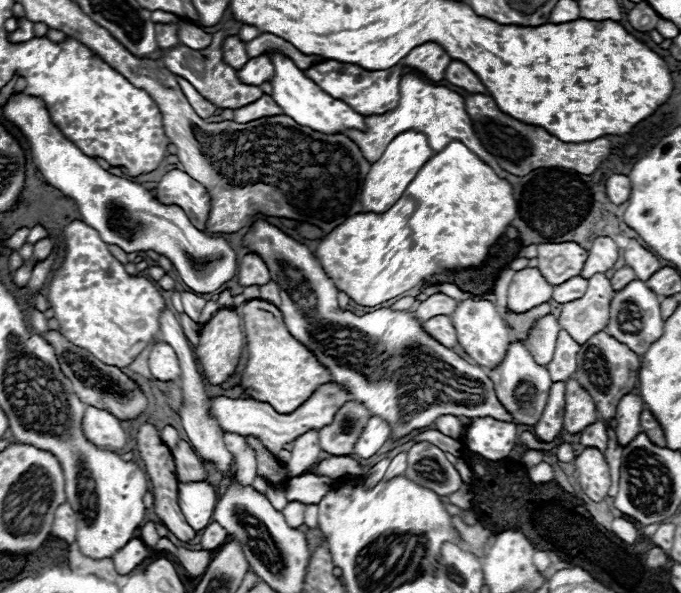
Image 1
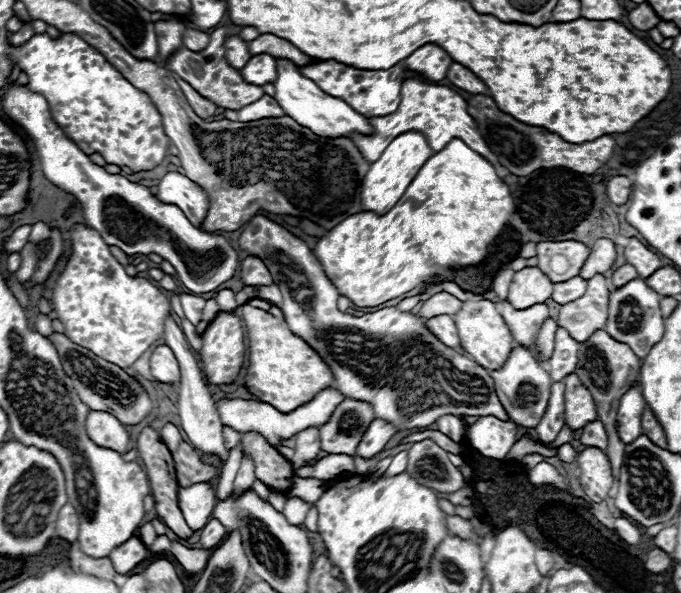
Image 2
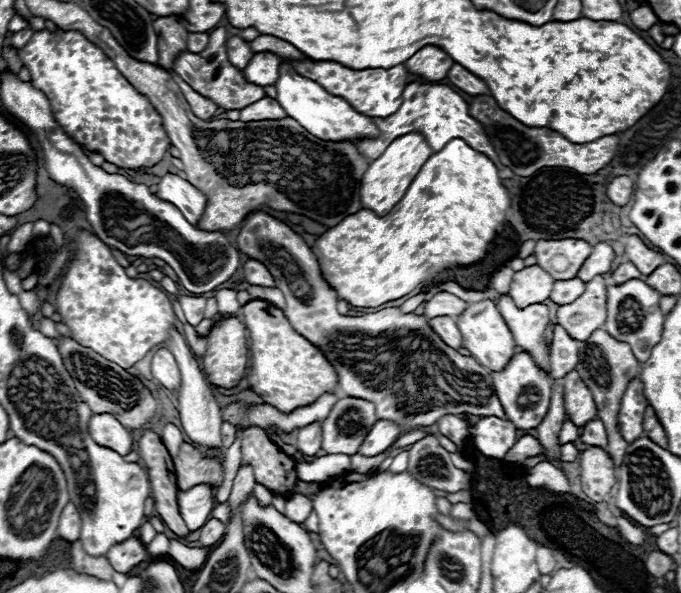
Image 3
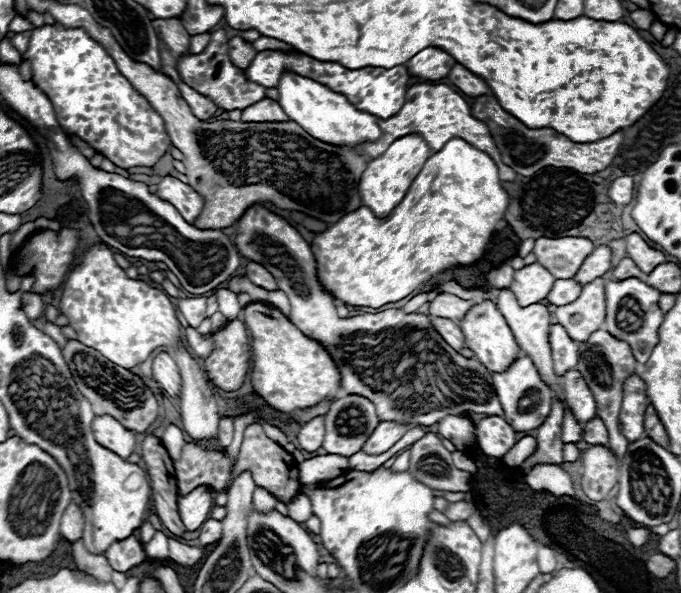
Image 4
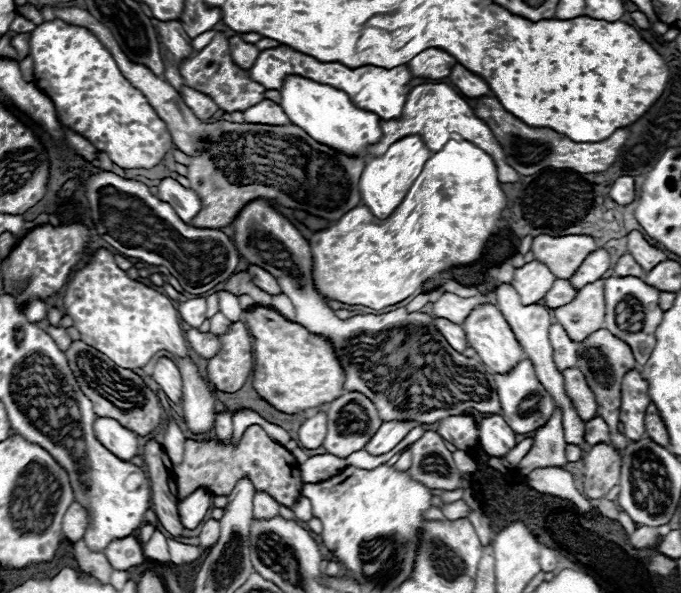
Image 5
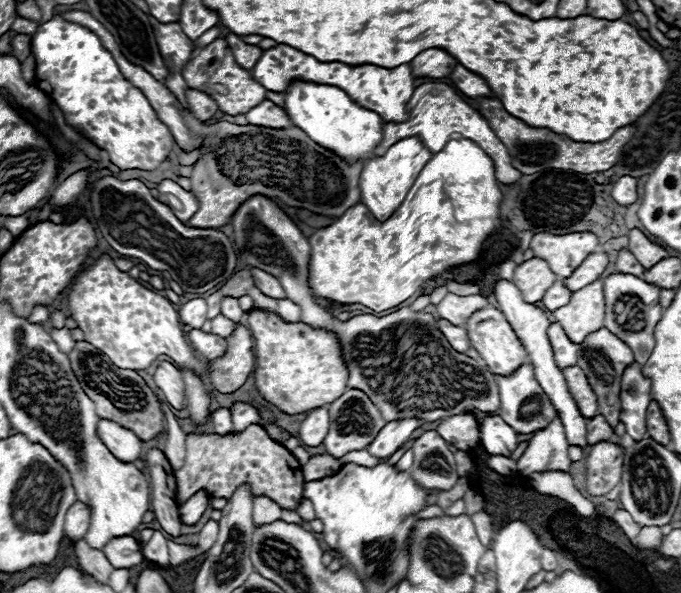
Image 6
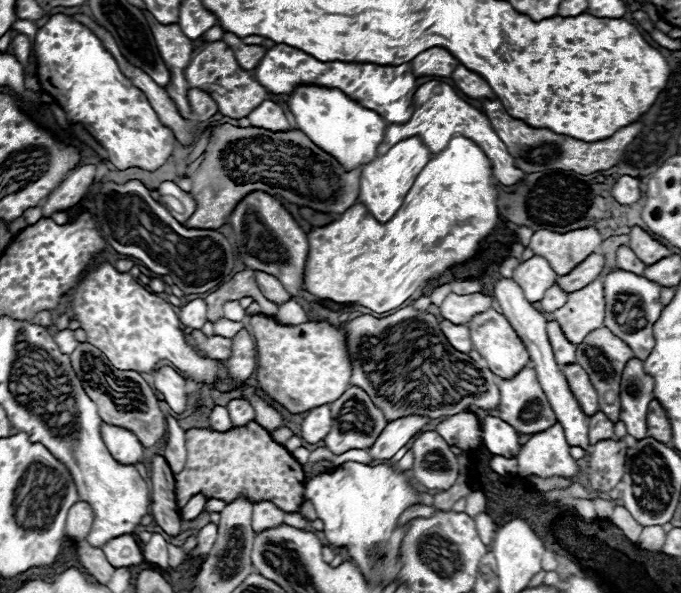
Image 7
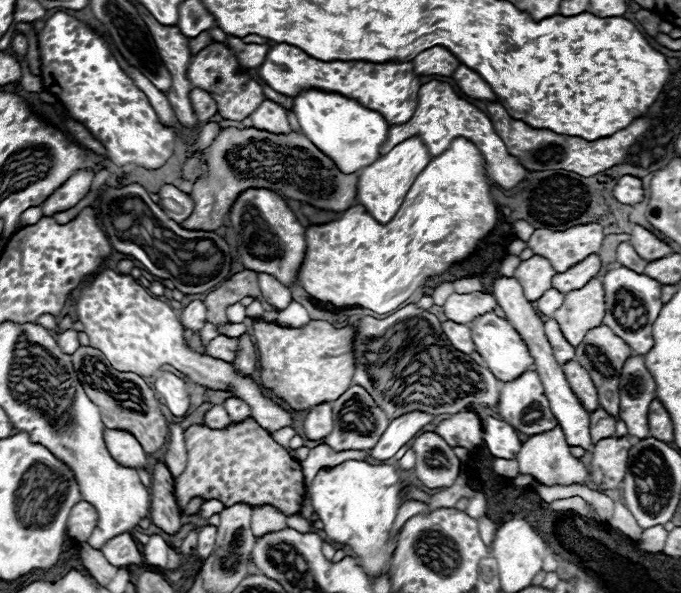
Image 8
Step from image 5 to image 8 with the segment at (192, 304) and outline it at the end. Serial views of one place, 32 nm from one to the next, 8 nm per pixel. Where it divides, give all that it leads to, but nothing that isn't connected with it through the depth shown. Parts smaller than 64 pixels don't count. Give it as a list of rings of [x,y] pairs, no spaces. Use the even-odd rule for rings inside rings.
[[[194,300],[190,302],[182,314],[180,314],[180,322],[186,330],[192,330],[192,332],[200,332],[202,326],[206,324],[206,306],[202,300]]]

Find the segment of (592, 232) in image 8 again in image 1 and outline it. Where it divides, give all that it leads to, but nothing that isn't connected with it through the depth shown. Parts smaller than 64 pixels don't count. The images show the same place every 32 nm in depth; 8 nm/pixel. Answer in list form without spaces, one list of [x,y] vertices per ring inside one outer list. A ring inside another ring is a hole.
[[[546,242],[538,246],[538,270],[552,286],[578,276],[586,258],[588,250],[576,242]]]

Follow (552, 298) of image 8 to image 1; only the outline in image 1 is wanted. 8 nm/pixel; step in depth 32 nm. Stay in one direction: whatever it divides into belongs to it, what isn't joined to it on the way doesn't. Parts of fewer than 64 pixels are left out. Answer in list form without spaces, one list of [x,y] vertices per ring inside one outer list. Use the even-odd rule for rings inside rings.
[[[574,276],[574,278],[570,278],[570,280],[566,280],[566,282],[558,284],[558,286],[554,286],[552,300],[560,302],[560,304],[578,300],[586,292],[586,288],[588,288],[588,280],[582,278],[582,276]]]

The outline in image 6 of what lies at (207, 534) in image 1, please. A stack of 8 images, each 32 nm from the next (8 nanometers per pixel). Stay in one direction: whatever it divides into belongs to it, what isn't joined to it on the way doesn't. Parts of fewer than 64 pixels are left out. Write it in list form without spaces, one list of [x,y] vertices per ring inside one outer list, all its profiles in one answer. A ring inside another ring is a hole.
[[[210,520],[208,524],[204,524],[204,528],[198,532],[198,550],[202,552],[202,554],[206,554],[210,548],[212,548],[212,544],[216,542],[216,538],[218,538],[218,522],[214,522],[214,520]]]

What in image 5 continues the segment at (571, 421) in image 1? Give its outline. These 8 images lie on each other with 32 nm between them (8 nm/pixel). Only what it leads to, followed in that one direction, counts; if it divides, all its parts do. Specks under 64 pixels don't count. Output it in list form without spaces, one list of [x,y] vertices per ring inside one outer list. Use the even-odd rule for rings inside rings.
[[[570,368],[562,372],[566,378],[566,392],[574,402],[574,408],[582,420],[590,420],[596,416],[596,396],[590,390],[584,374],[578,368]]]

